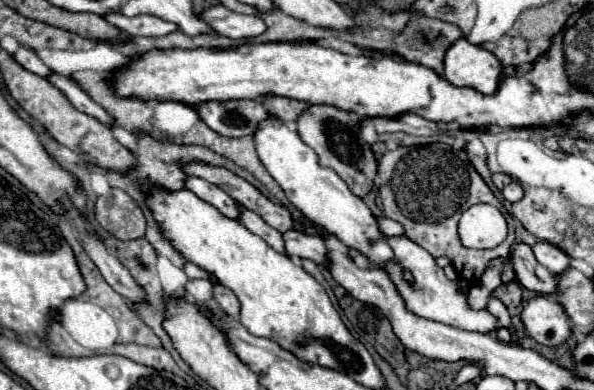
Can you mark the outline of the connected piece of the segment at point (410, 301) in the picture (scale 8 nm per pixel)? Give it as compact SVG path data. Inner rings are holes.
M383 236L383 240L393 250L393 258L383 264L383 270L389 274L391 282L395 284L399 296L405 300L405 306L411 314L427 318L427 320L443 322L443 324L449 324L449 326L455 326L461 330L481 332L481 334L487 334L487 332L499 328L497 318L493 314L489 314L487 310L475 312L467 306L467 298L463 294L459 294L457 290L463 286L469 286L469 284L465 284L465 280L455 280L455 282L447 280L443 270L435 264L435 258L425 248L421 248L407 236ZM405 272L411 272L413 280L405 280Z

